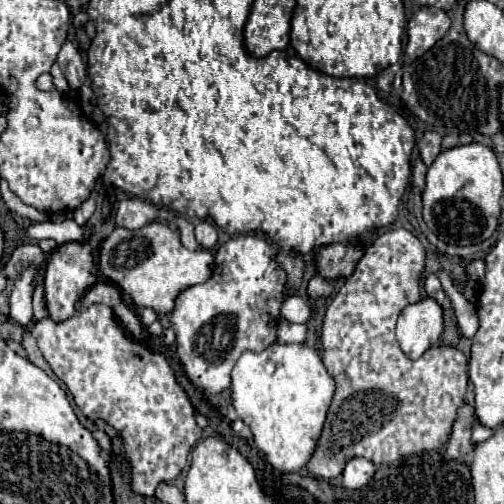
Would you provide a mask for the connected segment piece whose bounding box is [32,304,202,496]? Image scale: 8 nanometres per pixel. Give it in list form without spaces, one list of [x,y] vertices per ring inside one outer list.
[[[92,304],[82,312],[76,312],[68,320],[54,322],[50,318],[40,320],[32,330],[44,360],[50,364],[52,372],[66,384],[76,406],[86,418],[100,418],[110,424],[124,442],[124,468],[134,494],[154,496],[162,482],[174,482],[188,462],[188,454],[194,444],[202,438],[202,428],[196,424],[196,410],[178,384],[168,358],[162,352],[152,352],[130,334],[118,322],[112,306]]]

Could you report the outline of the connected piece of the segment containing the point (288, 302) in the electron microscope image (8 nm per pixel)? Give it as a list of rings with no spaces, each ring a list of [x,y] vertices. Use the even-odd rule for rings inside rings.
[[[292,296],[292,298],[286,298],[284,304],[286,306],[286,318],[290,322],[298,322],[298,324],[306,324],[312,316],[312,308],[308,304],[306,298],[302,296]]]

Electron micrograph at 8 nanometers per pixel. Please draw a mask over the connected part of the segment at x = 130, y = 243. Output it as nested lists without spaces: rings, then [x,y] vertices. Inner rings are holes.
[[[152,222],[138,230],[116,228],[100,250],[100,270],[128,292],[138,308],[154,308],[158,314],[170,314],[178,294],[190,286],[202,284],[214,270],[212,250],[188,250],[180,242],[180,232],[164,222]]]

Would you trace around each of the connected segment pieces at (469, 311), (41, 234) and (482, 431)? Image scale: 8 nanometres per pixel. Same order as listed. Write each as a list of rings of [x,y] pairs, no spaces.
[[[438,272],[438,278],[446,290],[446,294],[450,296],[452,300],[452,306],[454,306],[454,314],[456,314],[456,322],[460,326],[460,332],[464,338],[472,338],[478,330],[478,316],[476,316],[476,308],[472,306],[472,302],[462,294],[458,292],[454,286],[452,286],[452,278],[446,274],[446,272]]]
[[[66,218],[62,222],[40,222],[40,224],[32,224],[28,228],[28,238],[32,238],[32,240],[52,238],[52,240],[56,240],[56,244],[68,244],[68,242],[76,242],[76,240],[82,242],[84,240],[84,232],[74,222],[74,218]]]
[[[474,424],[474,426],[472,426],[472,442],[474,442],[474,444],[488,440],[492,434],[494,434],[494,432],[492,432],[490,428],[482,426],[482,424]]]

